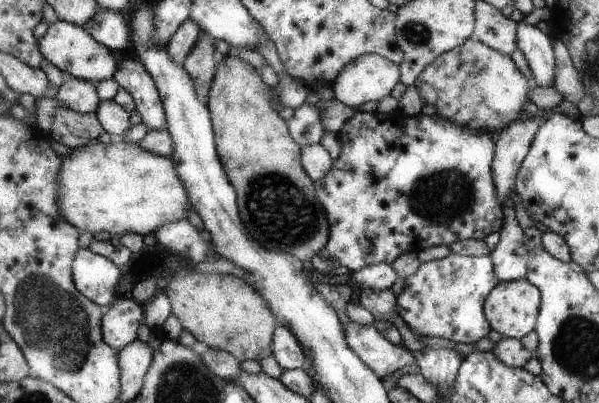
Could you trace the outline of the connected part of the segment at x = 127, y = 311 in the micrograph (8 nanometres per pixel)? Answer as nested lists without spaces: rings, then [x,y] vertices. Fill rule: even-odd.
[[[132,297],[117,299],[110,305],[109,310],[104,315],[102,321],[103,340],[109,346],[112,346],[112,349],[119,351],[136,340],[138,327],[142,325],[144,317],[143,307],[136,302]]]

